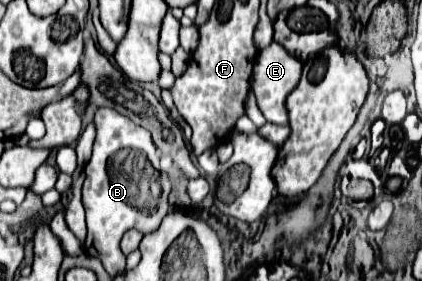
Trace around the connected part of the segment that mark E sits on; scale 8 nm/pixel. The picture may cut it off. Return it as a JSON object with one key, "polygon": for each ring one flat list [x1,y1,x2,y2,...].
{"polygon":[[273,41,269,47,259,51,259,55,255,59,253,75,251,75,251,91,253,91,255,99,257,99,257,105,259,105,261,113,265,115,265,119,269,123,287,125,285,99,295,89,295,83,299,83,299,75,301,75,301,61,297,57,289,55,287,49,281,47,279,43]]}

